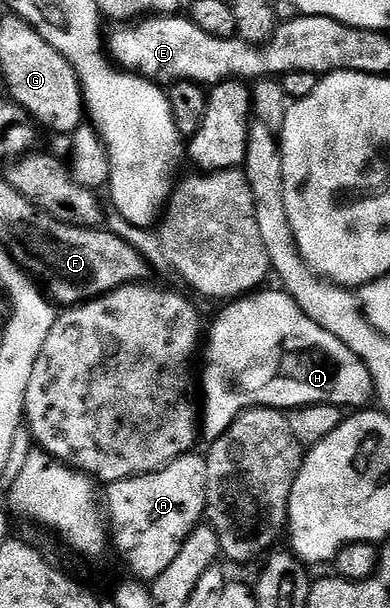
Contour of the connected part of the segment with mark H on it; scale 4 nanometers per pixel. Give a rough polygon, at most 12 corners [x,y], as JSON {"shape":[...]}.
{"shape":[[284,290],[204,340],[200,428],[374,400],[368,366]]}

